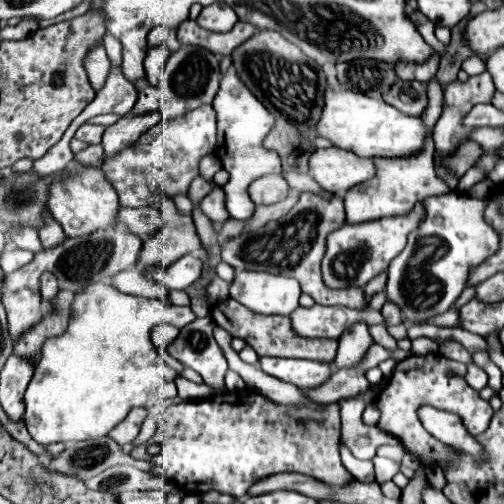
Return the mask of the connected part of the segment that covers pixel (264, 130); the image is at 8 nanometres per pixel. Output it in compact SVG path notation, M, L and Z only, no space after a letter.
M230 67L228 73L222 77L220 91L214 97L214 109L218 113L218 133L222 137L220 147L216 149L216 155L222 161L222 167L230 173L228 183L224 185L226 191L226 207L230 211L230 217L234 219L250 219L254 215L254 201L248 195L248 187L252 181L256 181L262 175L268 173L280 173L280 157L276 151L268 151L264 147L264 137L272 131L276 119L270 115L270 111L248 91L248 87L238 81L236 71Z

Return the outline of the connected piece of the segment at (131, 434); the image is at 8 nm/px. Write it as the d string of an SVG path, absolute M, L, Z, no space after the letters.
M132 409L132 413L120 423L116 425L108 435L118 443L118 445L124 445L124 443L132 443L134 437L138 435L140 431L140 425L146 417L146 409Z

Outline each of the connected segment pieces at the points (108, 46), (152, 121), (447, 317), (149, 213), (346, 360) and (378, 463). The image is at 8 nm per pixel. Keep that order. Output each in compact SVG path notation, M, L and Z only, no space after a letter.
M106 33L102 45L104 45L104 49L106 49L112 65L120 65L122 63L122 45L120 45L120 41L116 37L112 37L110 33Z
M148 113L140 117L122 117L118 123L106 127L102 137L104 157L114 157L122 149L134 145L142 133L146 133L150 127L154 127L160 121L160 113Z
M450 307L446 313L438 315L429 321L429 324L440 327L460 327L460 321L458 321L458 309L456 307Z
M120 207L116 213L116 221L126 225L140 237L152 235L162 225L162 217L156 207Z
M366 323L352 325L352 329L348 329L340 337L338 355L332 363L334 369L352 369L352 367L360 365L364 361L368 349L372 347L372 343L374 343L374 339L370 337Z
M374 457L374 467L376 467L376 483L380 483L380 485L390 481L400 471L396 461L384 459L384 457Z

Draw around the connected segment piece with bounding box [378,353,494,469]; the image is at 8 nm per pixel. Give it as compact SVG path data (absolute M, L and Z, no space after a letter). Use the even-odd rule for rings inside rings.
M430 353L430 355L424 355L424 357L418 357L418 355L406 357L404 361L400 361L396 365L390 383L378 395L378 409L382 413L382 417L378 421L380 429L398 437L402 441L402 445L406 445L406 449L420 463L424 463L428 467L444 469L450 461L450 455L452 455L450 447L436 441L432 435L426 433L426 429L422 427L422 423L418 419L418 409L424 407L424 405L430 405L430 407L436 407L436 409L446 409L450 413L458 413L473 436L484 432L488 428L494 414L489 401L482 399L478 395L478 391L472 389L464 381L464 373L466 373L464 363L446 359L440 353ZM448 371L456 371L458 377L448 377L446 375Z

